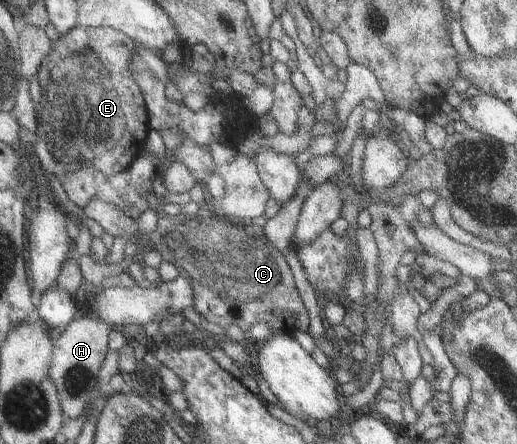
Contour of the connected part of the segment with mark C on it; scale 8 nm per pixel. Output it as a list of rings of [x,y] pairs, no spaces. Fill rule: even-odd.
[[[93,198],[84,212],[99,222],[107,233],[125,236],[130,244],[135,243],[139,250],[145,250],[147,257],[159,251],[164,260],[174,263],[183,276],[195,283],[195,307],[208,322],[224,328],[238,325],[244,331],[251,330],[258,322],[268,322],[273,326],[273,334],[269,334],[264,342],[277,334],[293,334],[297,330],[309,332],[311,316],[299,294],[293,268],[289,268],[280,248],[269,240],[264,227],[231,221],[210,206],[207,212],[195,216],[184,213],[171,216],[165,211],[158,231],[140,236],[137,220],[125,214],[117,204]],[[148,250],[151,253],[147,254]]]

